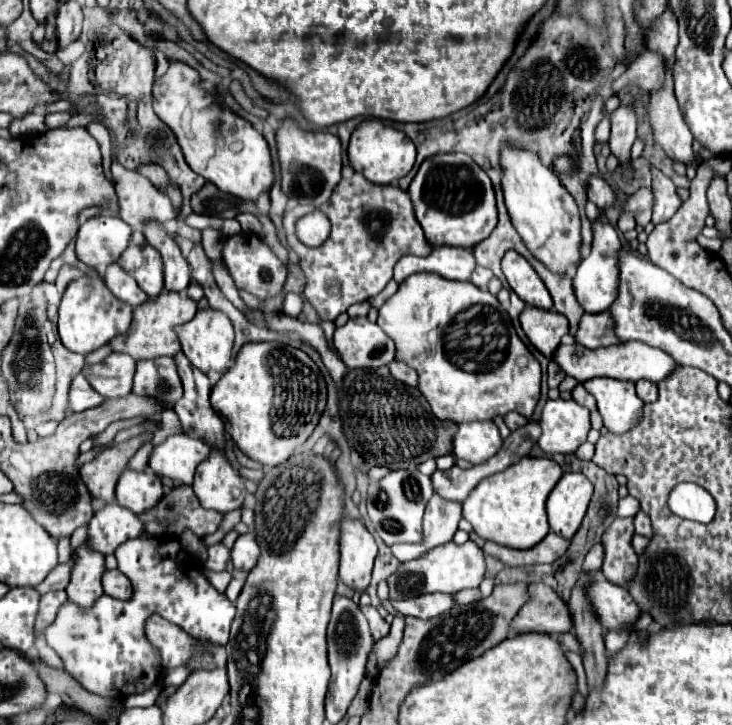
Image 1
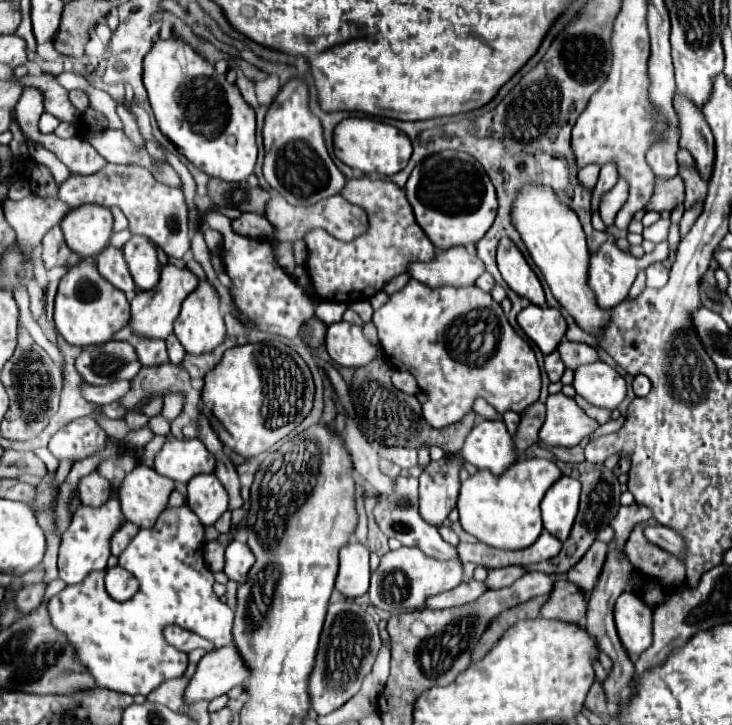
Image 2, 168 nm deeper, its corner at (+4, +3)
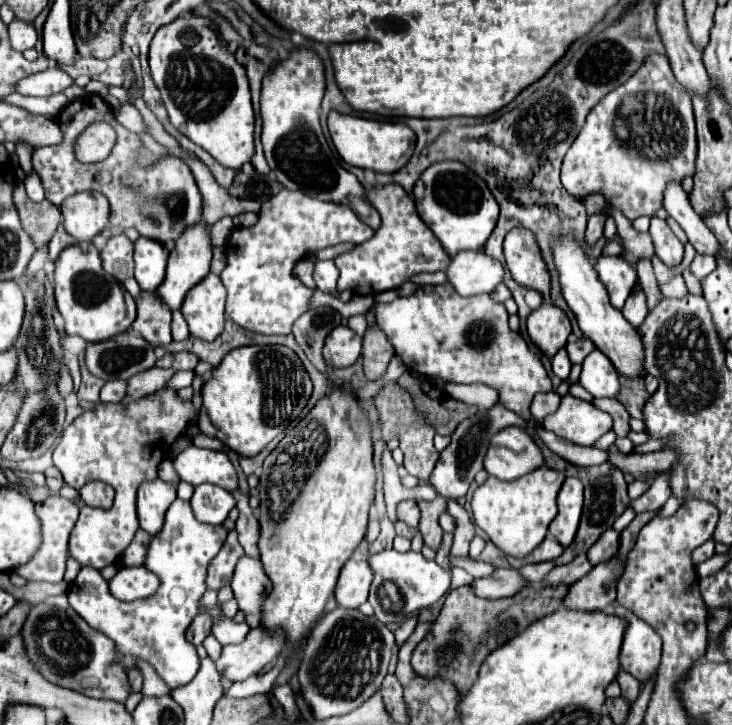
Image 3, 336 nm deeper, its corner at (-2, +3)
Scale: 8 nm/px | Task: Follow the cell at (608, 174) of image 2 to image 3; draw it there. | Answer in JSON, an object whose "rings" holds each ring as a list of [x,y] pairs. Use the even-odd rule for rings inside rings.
{"rings":[[[592,215],[592,217],[588,217],[588,229],[586,229],[586,237],[584,237],[584,241],[586,241],[586,247],[592,247],[600,237],[602,237],[602,231],[604,231],[604,215]]]}

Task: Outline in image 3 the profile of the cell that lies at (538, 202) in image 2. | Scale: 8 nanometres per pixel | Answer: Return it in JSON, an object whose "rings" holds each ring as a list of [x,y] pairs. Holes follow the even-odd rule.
{"rings":[[[556,239],[552,241],[552,253],[554,253],[554,263],[560,275],[560,285],[562,285],[562,295],[568,303],[568,307],[574,311],[576,321],[584,333],[616,367],[616,371],[628,379],[642,377],[644,371],[644,345],[636,329],[624,319],[622,311],[616,311],[610,305],[608,291],[596,277],[594,265],[590,263],[586,249],[580,243],[574,243],[572,239]]]}

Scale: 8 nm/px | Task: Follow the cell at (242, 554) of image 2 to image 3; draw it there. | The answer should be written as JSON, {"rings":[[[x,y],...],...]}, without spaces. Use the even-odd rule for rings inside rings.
{"rings":[[[242,557],[240,563],[236,565],[232,591],[238,609],[246,615],[246,623],[250,627],[260,625],[260,609],[268,589],[270,589],[270,579],[266,577],[262,563],[252,557]]]}

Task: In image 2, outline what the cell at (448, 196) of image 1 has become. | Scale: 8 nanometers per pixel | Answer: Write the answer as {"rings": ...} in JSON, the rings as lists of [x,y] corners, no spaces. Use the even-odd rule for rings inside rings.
{"rings":[[[442,151],[418,163],[404,187],[418,225],[438,251],[480,241],[496,217],[496,189],[482,165],[464,151]]]}

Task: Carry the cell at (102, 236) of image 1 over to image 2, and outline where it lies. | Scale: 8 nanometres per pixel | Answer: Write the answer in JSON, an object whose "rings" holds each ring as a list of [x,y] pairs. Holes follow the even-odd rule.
{"rings":[[[82,205],[64,217],[62,231],[74,253],[80,257],[94,257],[110,245],[112,225],[114,217],[108,207]]]}

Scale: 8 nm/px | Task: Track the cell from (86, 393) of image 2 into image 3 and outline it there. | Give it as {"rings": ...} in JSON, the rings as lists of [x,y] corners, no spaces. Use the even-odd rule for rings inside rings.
{"rings":[[[156,367],[156,371],[136,373],[136,377],[128,379],[128,395],[144,397],[148,393],[154,393],[154,391],[166,387],[168,381],[172,379],[172,375],[174,375],[172,369],[160,369],[160,367]]]}

